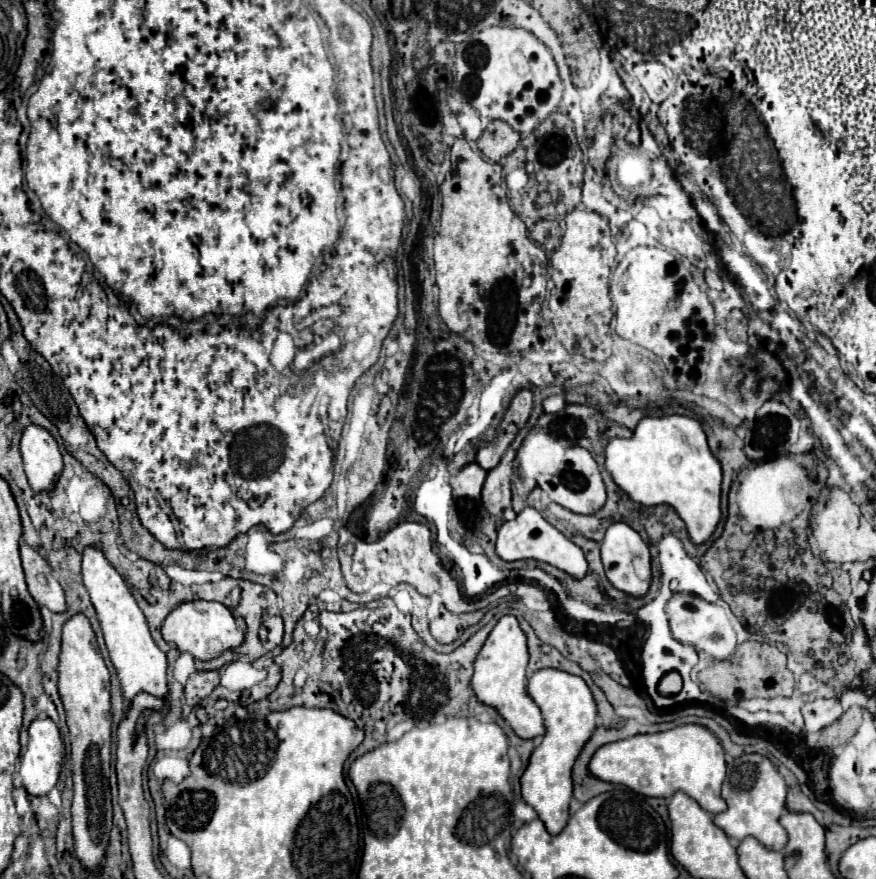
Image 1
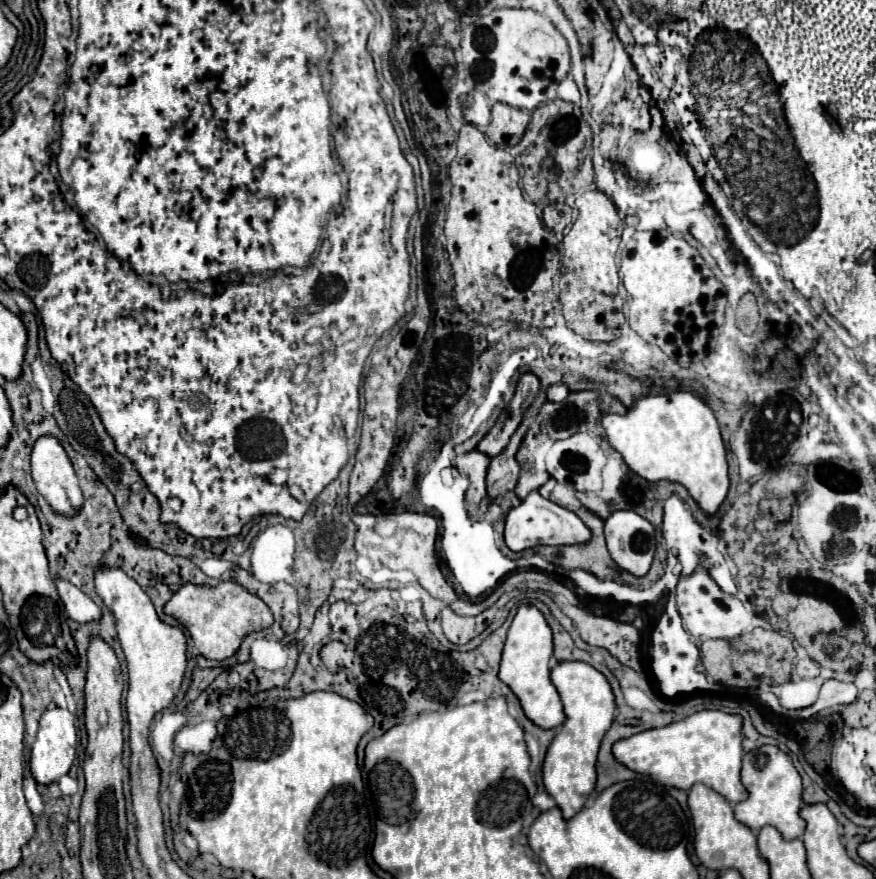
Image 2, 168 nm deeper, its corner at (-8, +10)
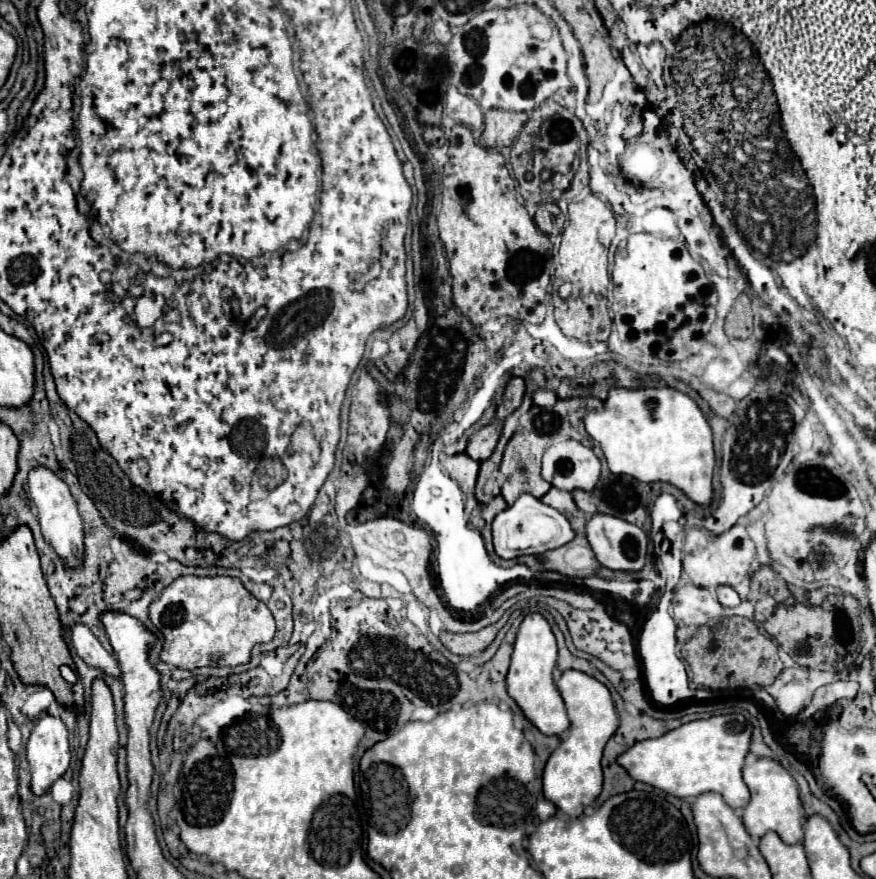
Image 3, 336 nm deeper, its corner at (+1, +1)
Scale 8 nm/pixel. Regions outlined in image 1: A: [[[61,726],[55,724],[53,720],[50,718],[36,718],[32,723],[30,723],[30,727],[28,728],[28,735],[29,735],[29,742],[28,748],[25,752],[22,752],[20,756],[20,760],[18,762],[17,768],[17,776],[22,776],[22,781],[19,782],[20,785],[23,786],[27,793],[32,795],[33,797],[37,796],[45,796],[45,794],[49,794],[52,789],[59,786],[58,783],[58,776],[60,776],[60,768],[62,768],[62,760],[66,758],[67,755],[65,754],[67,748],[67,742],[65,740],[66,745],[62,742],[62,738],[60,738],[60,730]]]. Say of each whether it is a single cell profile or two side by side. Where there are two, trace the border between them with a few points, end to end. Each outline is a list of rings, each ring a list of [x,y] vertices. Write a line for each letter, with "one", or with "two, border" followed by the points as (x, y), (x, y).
A: one

